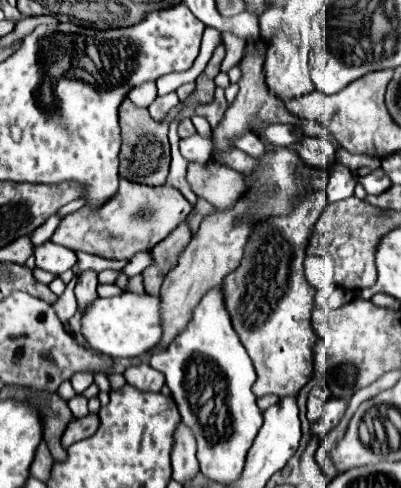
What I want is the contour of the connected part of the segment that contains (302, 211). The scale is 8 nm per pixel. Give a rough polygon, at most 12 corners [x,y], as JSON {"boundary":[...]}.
{"boundary":[[316,190],[268,220],[222,290],[254,394],[296,396],[314,372],[304,278]]}

